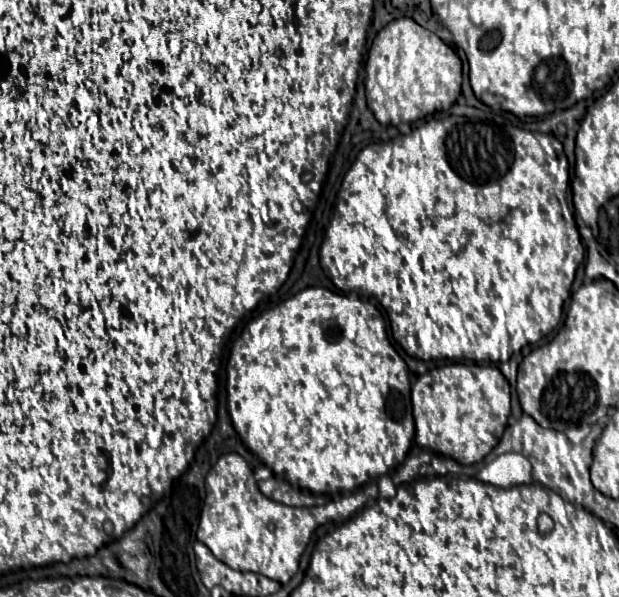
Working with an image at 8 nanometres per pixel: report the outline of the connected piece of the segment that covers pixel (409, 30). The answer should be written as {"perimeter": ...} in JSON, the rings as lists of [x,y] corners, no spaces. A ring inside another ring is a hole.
{"perimeter":[[[392,20],[374,38],[366,60],[366,98],[368,108],[380,124],[398,126],[400,122],[414,122],[428,114],[448,110],[460,96],[460,86],[462,62],[458,54],[414,20]]]}

